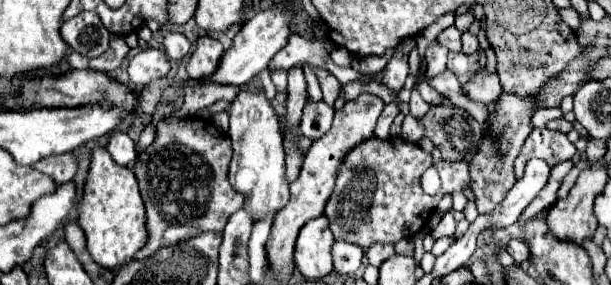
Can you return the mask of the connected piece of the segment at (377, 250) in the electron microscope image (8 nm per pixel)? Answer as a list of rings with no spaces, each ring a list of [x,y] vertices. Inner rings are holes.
[[[376,243],[376,245],[368,247],[368,251],[366,251],[366,257],[368,257],[370,265],[376,265],[376,267],[378,267],[384,259],[388,259],[388,257],[392,257],[392,255],[396,255],[394,245],[386,245],[386,243]]]

